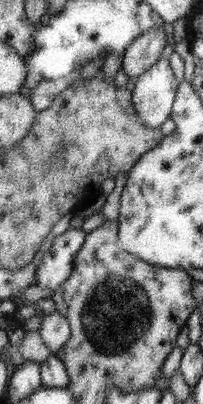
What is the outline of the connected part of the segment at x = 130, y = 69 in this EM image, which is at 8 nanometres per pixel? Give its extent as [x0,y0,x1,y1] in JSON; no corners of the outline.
[121,27,167,86]

